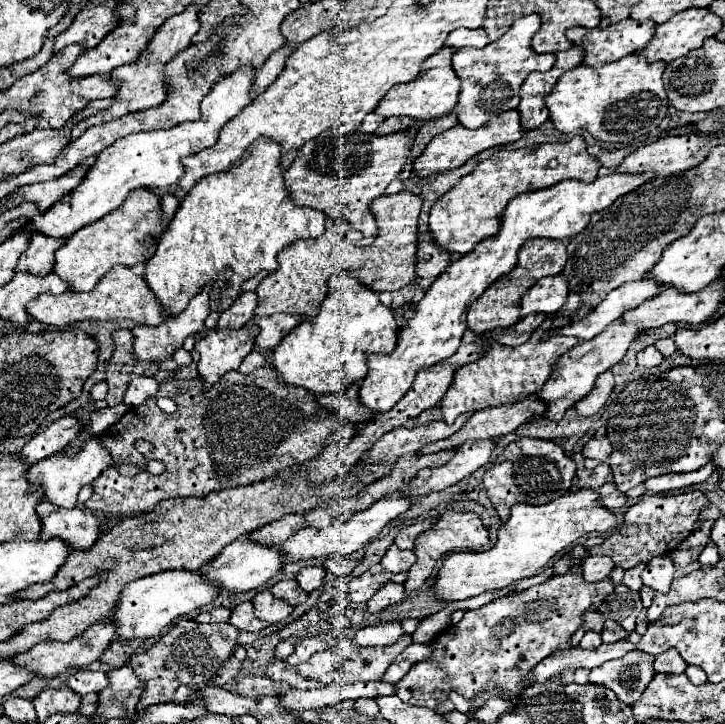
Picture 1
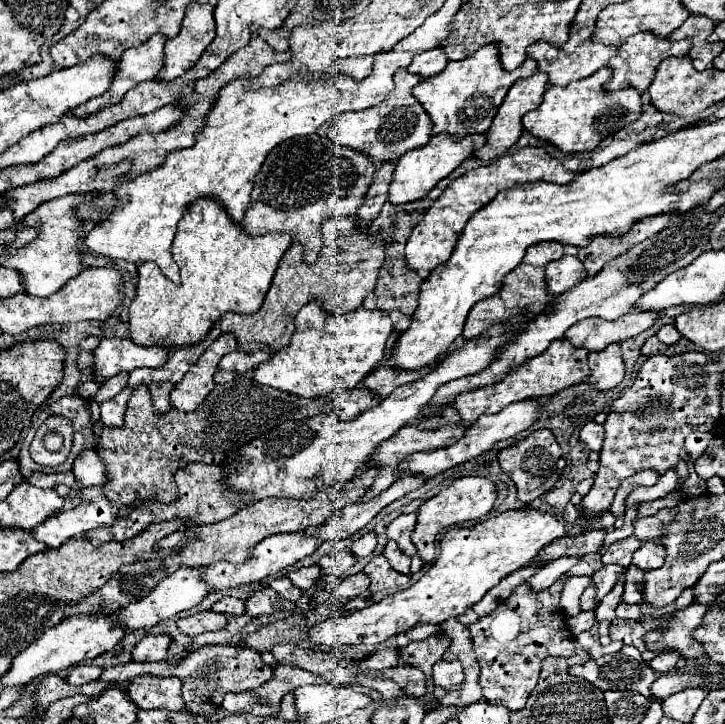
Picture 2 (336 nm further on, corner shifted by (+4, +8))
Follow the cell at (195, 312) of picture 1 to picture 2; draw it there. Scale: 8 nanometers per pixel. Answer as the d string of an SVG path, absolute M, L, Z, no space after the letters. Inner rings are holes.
M103 338L93 352L95 374L111 378L119 372L131 372L135 368L159 368L167 362L169 348L159 346L137 346L129 338Z

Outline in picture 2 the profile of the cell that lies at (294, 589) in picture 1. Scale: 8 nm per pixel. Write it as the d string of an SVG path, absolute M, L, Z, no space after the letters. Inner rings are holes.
M309 566L309 568L299 568L299 570L289 572L287 578L289 578L297 588L307 590L307 588L311 588L311 586L315 584L315 580L319 578L319 574L321 574L319 566Z

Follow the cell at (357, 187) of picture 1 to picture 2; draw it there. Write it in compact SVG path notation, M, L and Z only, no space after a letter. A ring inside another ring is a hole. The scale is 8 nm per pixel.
M311 134L287 140L267 156L255 178L251 204L241 224L245 232L253 236L265 232L289 232L295 242L305 246L303 260L315 262L323 248L323 224L331 216L357 214L373 180L373 172L375 164L367 154L339 146L327 136Z

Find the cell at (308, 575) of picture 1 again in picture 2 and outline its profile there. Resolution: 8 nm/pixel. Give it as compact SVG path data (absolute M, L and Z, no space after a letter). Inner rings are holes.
M331 550L331 552L327 552L327 554L319 560L319 568L321 568L323 574L341 576L341 574L345 574L355 562L357 562L357 558L355 558L351 552Z

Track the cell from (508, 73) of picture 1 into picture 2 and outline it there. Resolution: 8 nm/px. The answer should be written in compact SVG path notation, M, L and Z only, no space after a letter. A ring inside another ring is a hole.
M487 44L477 50L467 60L451 60L439 76L431 76L431 80L421 80L413 88L413 96L421 102L433 122L433 134L453 134L453 136L469 136L477 132L487 132L499 104L503 102L505 94L509 92L511 84L519 78L527 78L535 74L535 60L527 58L519 68L507 72L499 64L499 44Z

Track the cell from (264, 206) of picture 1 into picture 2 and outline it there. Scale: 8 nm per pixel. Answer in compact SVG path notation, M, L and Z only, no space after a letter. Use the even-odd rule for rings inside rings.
M201 196L199 200L187 206L185 216L181 218L175 234L175 262L181 272L181 284L173 284L171 280L167 280L167 276L163 276L163 272L159 272L159 268L151 262L143 262L139 266L137 296L129 308L129 338L139 346L189 346L197 344L225 312L257 312L271 286L275 268L279 266L291 242L291 236L287 236L285 232L269 232L263 236L245 234L243 226L233 222L227 210L215 198Z

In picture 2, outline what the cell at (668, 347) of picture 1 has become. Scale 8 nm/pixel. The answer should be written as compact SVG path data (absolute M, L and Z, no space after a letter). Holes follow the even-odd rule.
M661 326L659 328L659 332L657 332L657 338L663 342L663 344L667 344L667 346L671 346L671 344L675 344L679 338L681 338L681 334L675 330L675 326Z

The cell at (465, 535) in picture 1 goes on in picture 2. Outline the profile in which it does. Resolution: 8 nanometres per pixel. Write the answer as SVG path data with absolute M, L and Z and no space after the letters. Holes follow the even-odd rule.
M467 476L467 478L457 478L449 488L441 490L437 496L425 500L421 504L421 508L417 510L417 524L411 534L411 540L417 546L417 554L421 556L421 560L425 564L429 564L435 558L435 542L437 542L439 534L443 534L445 528L459 524L459 522L467 522L467 520L479 520L493 508L495 498L497 498L497 490L491 480Z

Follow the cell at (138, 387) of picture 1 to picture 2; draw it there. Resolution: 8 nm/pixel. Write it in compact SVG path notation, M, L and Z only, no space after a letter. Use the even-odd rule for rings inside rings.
M123 388L115 398L101 404L101 422L105 426L123 426L123 412L127 408L127 400L131 398L131 388Z

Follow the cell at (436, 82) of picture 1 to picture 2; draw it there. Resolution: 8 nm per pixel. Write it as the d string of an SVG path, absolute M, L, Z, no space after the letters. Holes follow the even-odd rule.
M405 68L397 70L393 80L395 80L395 90L375 108L367 108L363 112L345 112L343 116L339 116L335 126L329 130L331 140L341 146L361 150L377 162L397 160L407 150L425 146L431 140L431 120L427 112L423 112L423 106L411 96L413 86L417 86L421 80L419 76L407 72Z

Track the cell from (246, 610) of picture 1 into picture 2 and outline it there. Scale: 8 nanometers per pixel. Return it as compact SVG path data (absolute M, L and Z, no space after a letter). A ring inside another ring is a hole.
M261 588L255 592L247 602L245 602L247 614L249 616L263 616L263 614L273 614L273 612L283 612L283 610L293 610L295 604L289 600L283 600L277 592L271 588Z

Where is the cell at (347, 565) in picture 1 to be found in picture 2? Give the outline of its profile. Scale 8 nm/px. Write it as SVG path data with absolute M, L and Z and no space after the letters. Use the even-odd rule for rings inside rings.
M367 532L367 534L363 534L359 540L355 540L355 542L351 544L351 552L353 552L353 556L357 556L357 558L367 558L367 556L373 554L375 546L377 546L375 534L373 534L373 532Z

